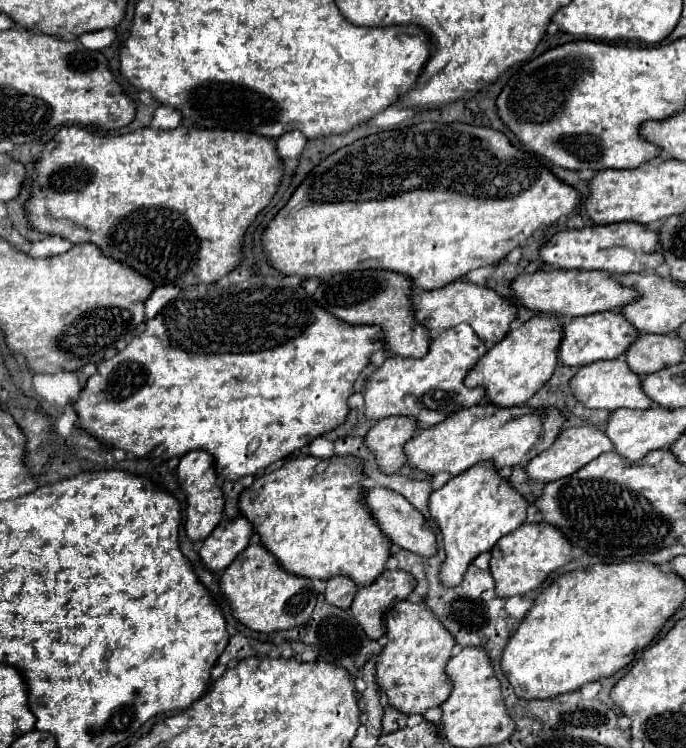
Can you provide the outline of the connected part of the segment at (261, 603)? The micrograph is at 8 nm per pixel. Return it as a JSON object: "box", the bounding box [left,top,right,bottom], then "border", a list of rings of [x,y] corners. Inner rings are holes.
{"box":[220,542,320,632],"border":[[[260,542],[250,544],[238,554],[238,558],[224,570],[220,586],[232,604],[234,618],[256,632],[274,632],[302,626],[310,618],[320,594],[310,578],[286,572],[274,554],[270,554]]]}

